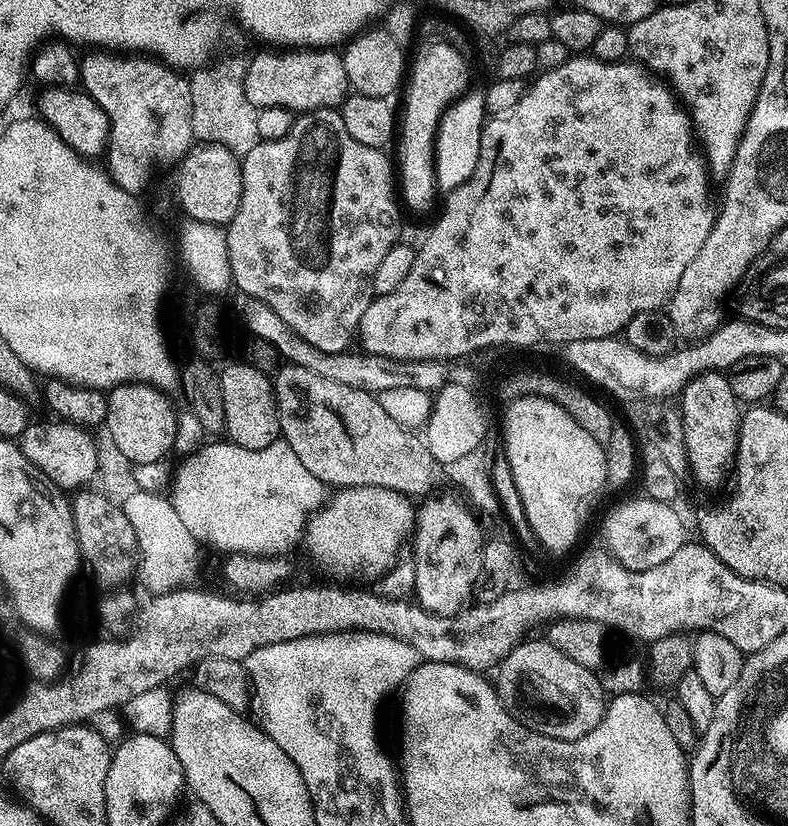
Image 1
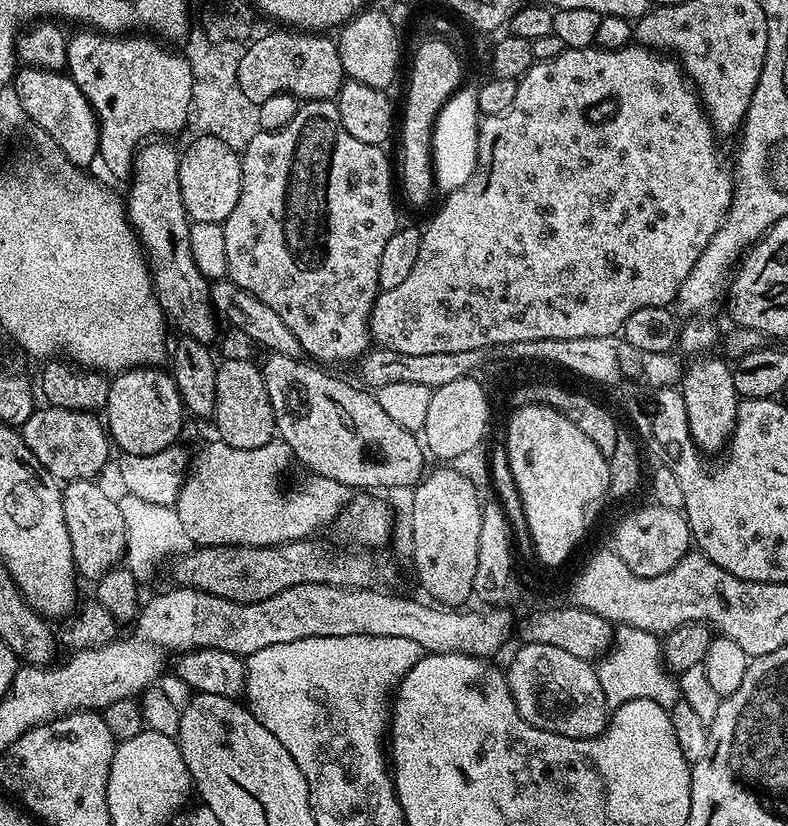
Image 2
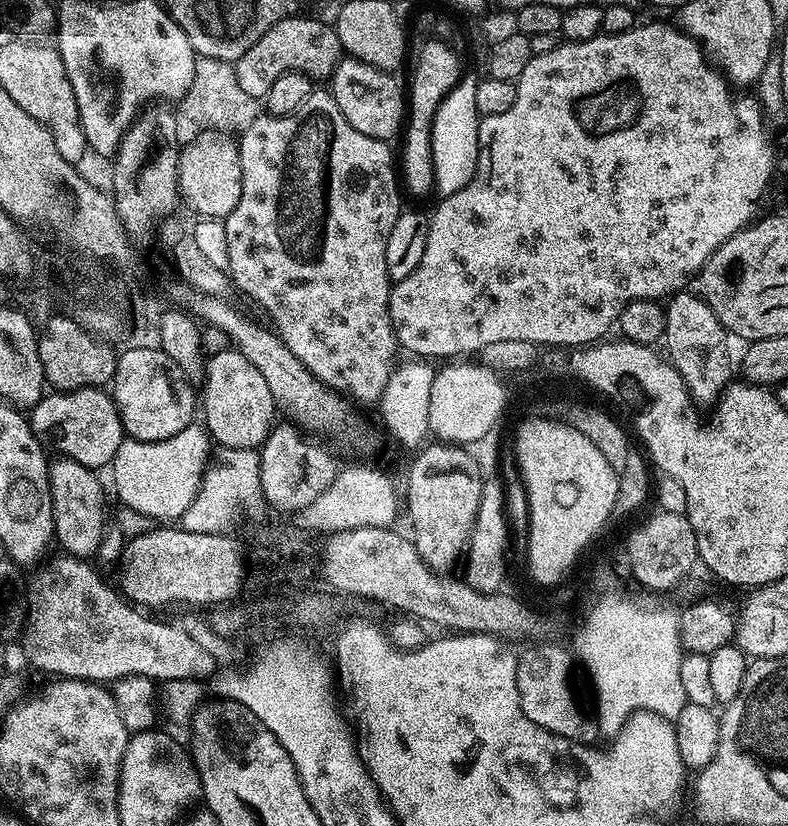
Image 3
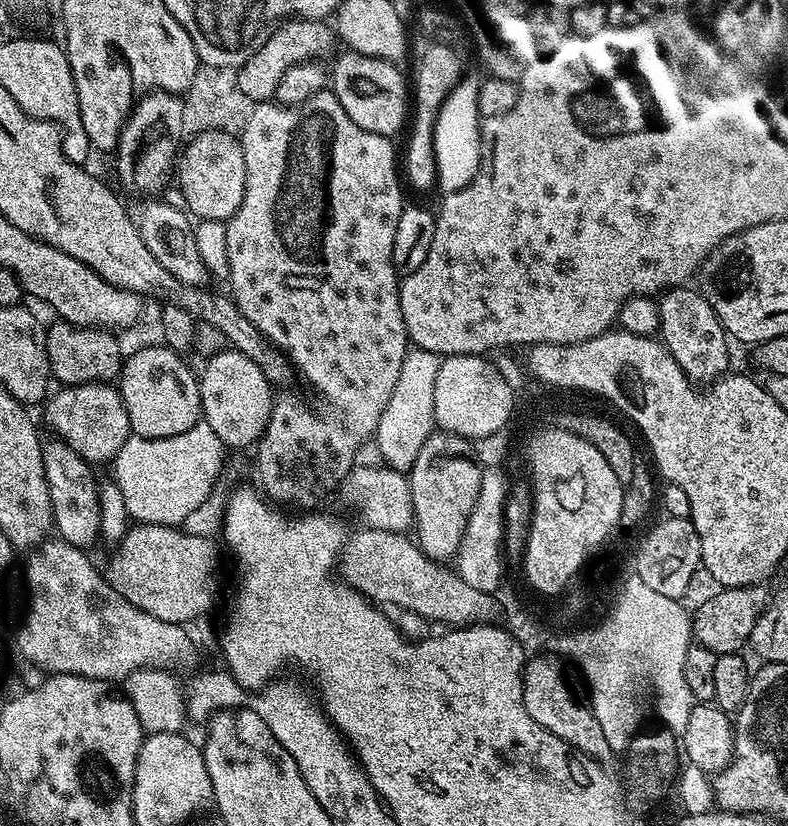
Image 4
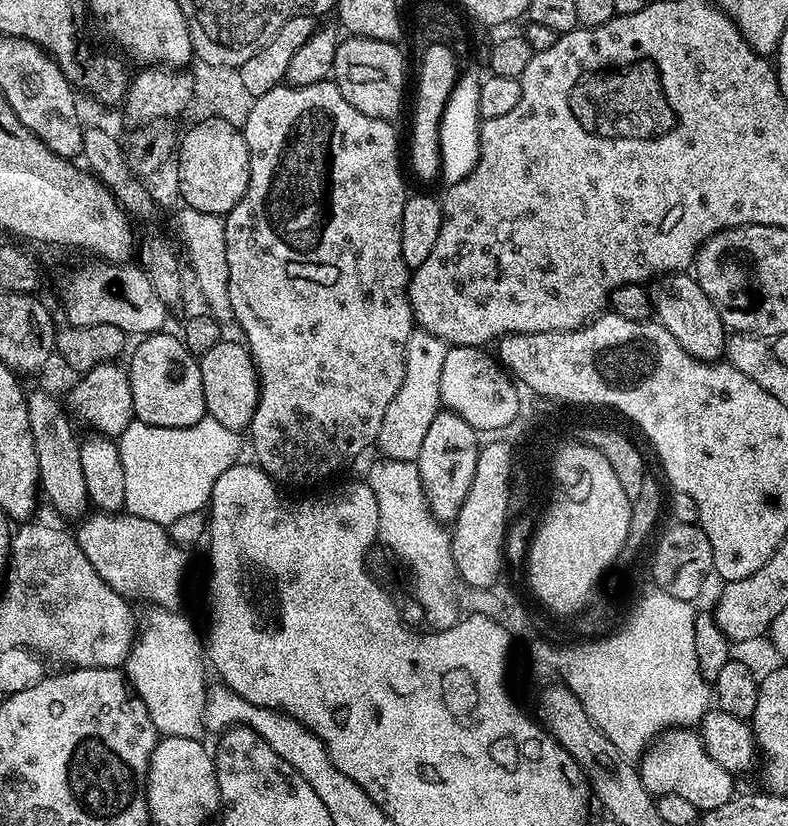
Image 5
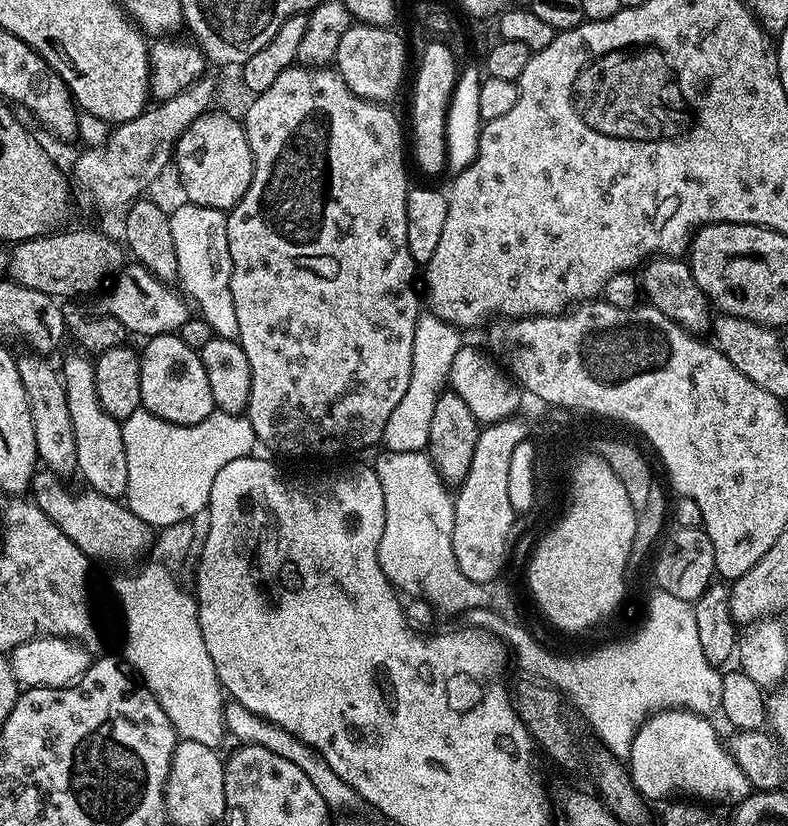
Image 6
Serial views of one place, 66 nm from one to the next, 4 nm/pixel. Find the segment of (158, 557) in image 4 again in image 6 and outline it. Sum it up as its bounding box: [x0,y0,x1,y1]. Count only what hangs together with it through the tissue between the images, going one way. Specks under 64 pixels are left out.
[30,471,154,561]

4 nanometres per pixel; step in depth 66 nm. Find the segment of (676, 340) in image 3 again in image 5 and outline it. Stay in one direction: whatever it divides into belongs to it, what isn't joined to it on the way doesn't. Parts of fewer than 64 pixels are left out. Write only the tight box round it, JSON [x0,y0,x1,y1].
[648,271,726,362]

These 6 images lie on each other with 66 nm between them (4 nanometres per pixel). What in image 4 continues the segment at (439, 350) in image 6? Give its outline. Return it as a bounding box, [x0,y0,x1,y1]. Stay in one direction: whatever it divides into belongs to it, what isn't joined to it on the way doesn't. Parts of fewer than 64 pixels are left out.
[374,347,441,474]

